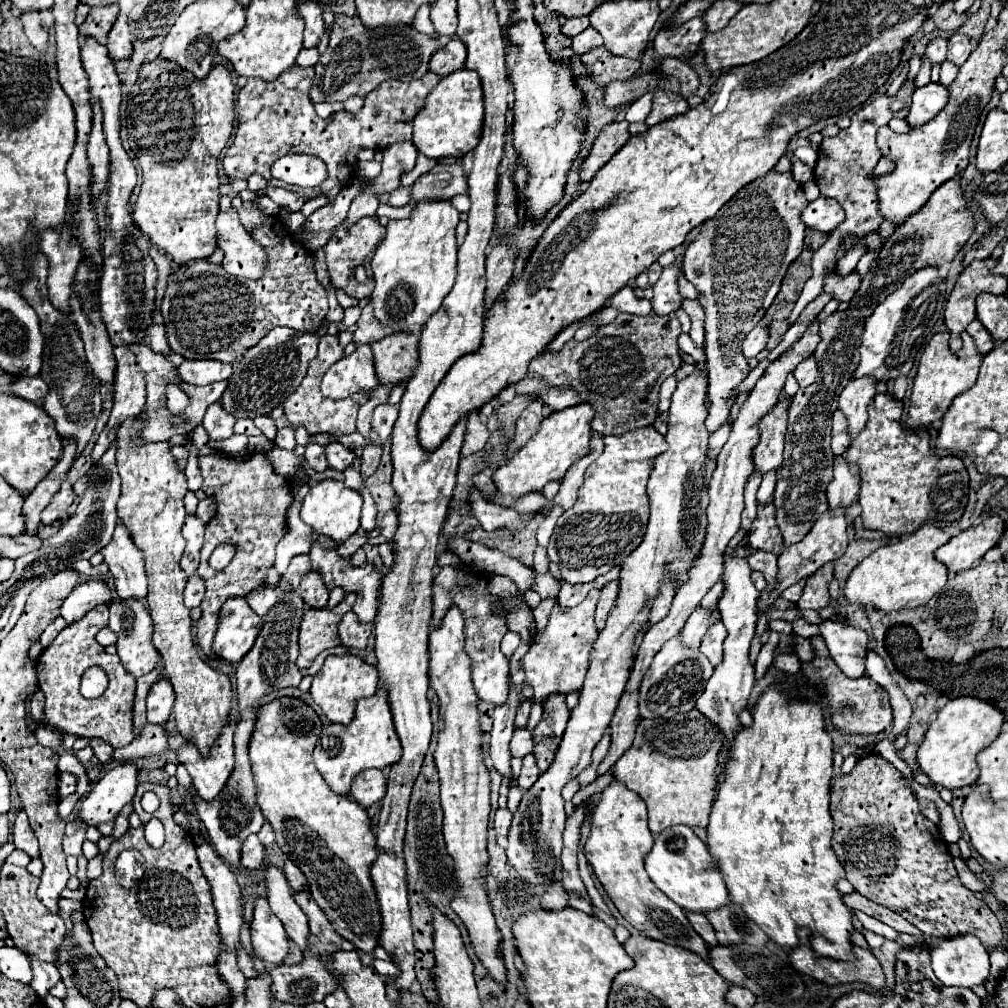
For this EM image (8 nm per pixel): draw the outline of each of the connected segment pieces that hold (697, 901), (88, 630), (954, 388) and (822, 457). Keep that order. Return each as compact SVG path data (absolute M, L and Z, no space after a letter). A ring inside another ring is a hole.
M674 825L656 837L654 847L646 857L646 873L664 895L668 895L688 913L706 913L728 903L728 891L714 865L714 859L690 827Z
M96 605L80 621L68 625L58 633L58 637L42 651L36 663L38 689L46 695L46 707L42 717L42 727L50 727L62 735L74 737L100 737L108 741L114 749L126 747L132 739L132 705L136 679L124 669L118 655L108 655L104 647L96 641L96 633L108 625L108 605ZM98 665L108 675L108 689L96 697L86 699L80 695L82 673Z
M936 333L930 343L926 345L922 357L920 357L920 365L918 365L918 373L914 377L914 385L912 385L912 397L910 397L910 409L908 409L908 419L906 425L910 429L918 429L918 427L926 427L934 421L940 421L946 413L946 409L950 407L950 403L954 401L956 395L968 391L978 377L978 369L982 363L982 355L976 351L976 345L972 341L972 337L968 333L964 333L964 345L962 349L952 355L948 349L948 339L950 333Z
M842 313L830 315L820 323L820 343L816 347L814 359L818 363L818 377L808 389L800 389L794 395L794 401L788 409L788 433L784 445L784 463L776 471L776 523L784 533L784 543L798 543L818 521L818 517L828 509L826 503L826 487L832 481L832 461L834 455L830 451L830 429L832 429L832 413L838 409L838 395L852 379L852 371L858 363L858 347L860 335L864 331L864 323L842 325Z

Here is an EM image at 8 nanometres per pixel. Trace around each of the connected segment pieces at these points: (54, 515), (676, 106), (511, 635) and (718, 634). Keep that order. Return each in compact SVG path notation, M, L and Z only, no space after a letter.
M68 481L62 483L60 491L54 495L54 499L50 501L50 505L42 511L42 523L44 525L52 525L56 519L62 519L68 511L68 507L74 501L74 489Z
M654 91L654 99L652 99L652 111L646 117L646 125L656 125L660 121L666 121L670 117L676 117L680 113L686 113L688 101L680 95L680 93L672 93L672 91Z
M508 631L508 633L504 635L504 639L502 639L502 653L510 659L512 653L516 651L516 647L518 647L520 643L522 643L522 635L516 633L516 631Z
M716 621L714 625L708 627L708 633L702 639L700 651L708 657L712 665L718 665L722 661L722 643L726 639L726 629L722 621Z

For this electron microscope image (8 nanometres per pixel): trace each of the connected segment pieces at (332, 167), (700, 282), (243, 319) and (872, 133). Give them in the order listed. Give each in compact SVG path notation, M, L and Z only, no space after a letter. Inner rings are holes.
M294 65L292 69L288 69L286 73L282 73L282 77L278 77L276 81L262 81L262 79L248 79L248 83L240 89L238 93L238 101L236 101L236 109L238 109L238 129L234 135L234 143L228 147L224 159L222 159L222 171L228 179L248 179L250 175L262 175L270 185L274 187L286 187L292 189L304 197L320 197L326 195L328 201L334 201L334 197L340 193L342 185L346 185L352 177L354 177L354 169L358 165L358 151L360 149L384 149L392 143L398 141L408 141L412 139L412 119L414 115L424 107L424 99L426 95L438 85L440 77L432 71L428 71L424 77L416 79L416 81L398 81L398 79L388 79L382 82L378 88L370 92L364 98L364 107L360 113L352 115L348 111L341 110L335 114L332 120L323 119L316 115L314 111L314 103L308 97L308 89L312 87L312 77L314 77L314 67L298 67ZM286 153L310 153L320 157L326 163L328 169L328 177L324 179L324 183L316 189L300 189L294 185L286 185L278 179L274 179L270 175L270 165L272 161L276 161L278 157L286 155Z
M774 169L744 187L744 193L736 193L732 201L720 209L710 221L696 227L696 237L690 237L682 261L682 271L686 279L696 287L698 301L706 313L704 331L706 331L706 371L708 371L708 417L706 429L714 431L720 425L730 421L730 407L734 401L734 387L748 375L750 367L746 357L740 353L740 345L744 337L752 331L754 325L764 317L764 311L774 301L780 281L788 269L788 265L800 255L804 243L806 225L800 219L800 211L808 205L802 185L794 181L792 173L776 173Z
M280 225L270 231L272 241L262 243L268 265L264 269L264 277L256 281L232 277L224 273L222 265L212 265L204 259L188 261L188 265L180 265L178 271L170 275L160 311L164 317L170 349L174 349L174 353L184 355L186 359L218 359L224 363L232 363L236 357L244 355L246 349L256 345L274 325L292 327L296 331L314 331L320 325L328 311L328 299L324 287L316 279L316 273L307 260L312 255L301 243L284 243L284 239L288 241L288 237L280 237L278 227Z
M888 95L876 97L874 101L870 101L868 105L864 105L862 109L858 109L852 115L852 125L844 131L840 131L836 137L824 137L824 141L820 143L818 149L818 163L814 167L814 179L816 185L820 187L820 193L824 197L836 199L842 209L846 211L846 219L832 231L830 239L814 253L812 257L812 277L806 281L800 299L796 301L788 323L792 325L798 315L804 311L804 307L814 301L820 295L820 289L824 285L824 269L832 267L836 263L836 259L840 257L840 241L844 235L854 233L854 235L866 235L870 231L874 231L876 227L880 227L880 215L878 215L878 201L876 201L876 185L874 185L874 175L872 169L880 159L880 151L876 147L876 133L882 125L888 125L888 121L892 117L896 117L896 113L890 109L890 103L894 99Z

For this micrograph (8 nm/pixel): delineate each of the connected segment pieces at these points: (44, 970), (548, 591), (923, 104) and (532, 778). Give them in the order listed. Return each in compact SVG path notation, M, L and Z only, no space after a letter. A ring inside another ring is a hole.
M32 959L32 967L34 967L34 979L30 987L40 999L44 999L50 993L50 987L54 987L60 981L60 973L52 963L42 963L36 959Z
M544 573L544 575L536 575L534 579L534 591L538 591L542 595L542 599L546 597L556 597L558 591L560 591L560 581L554 579L550 573Z
M928 83L916 89L912 95L910 111L906 115L906 123L910 125L910 129L926 125L946 107L946 101L948 101L948 91L940 83Z
M530 753L530 755L524 757L524 767L522 767L520 777L518 777L518 787L526 791L528 787L532 787L532 785L536 783L538 777L540 777L540 771L538 771L538 767L536 767L536 759L534 759L534 755Z

